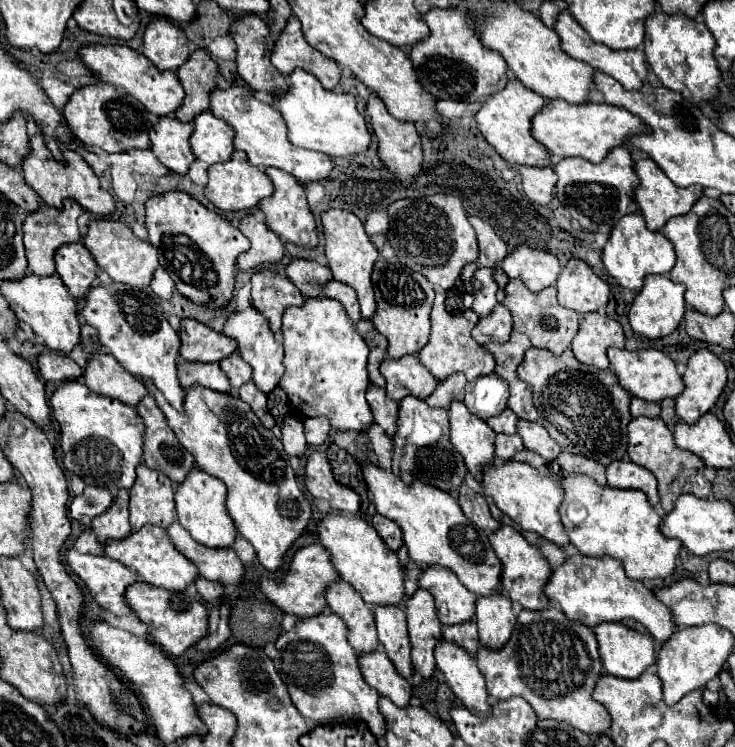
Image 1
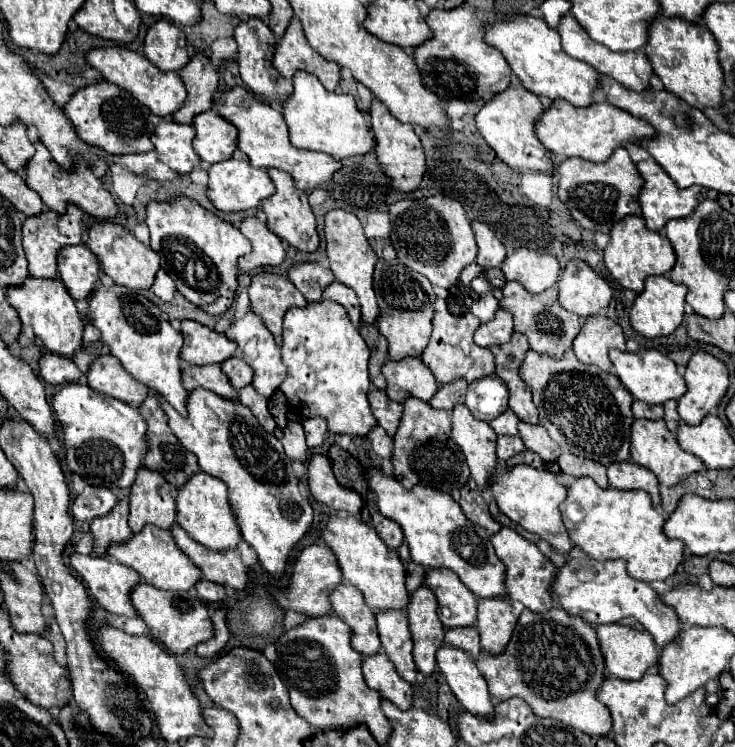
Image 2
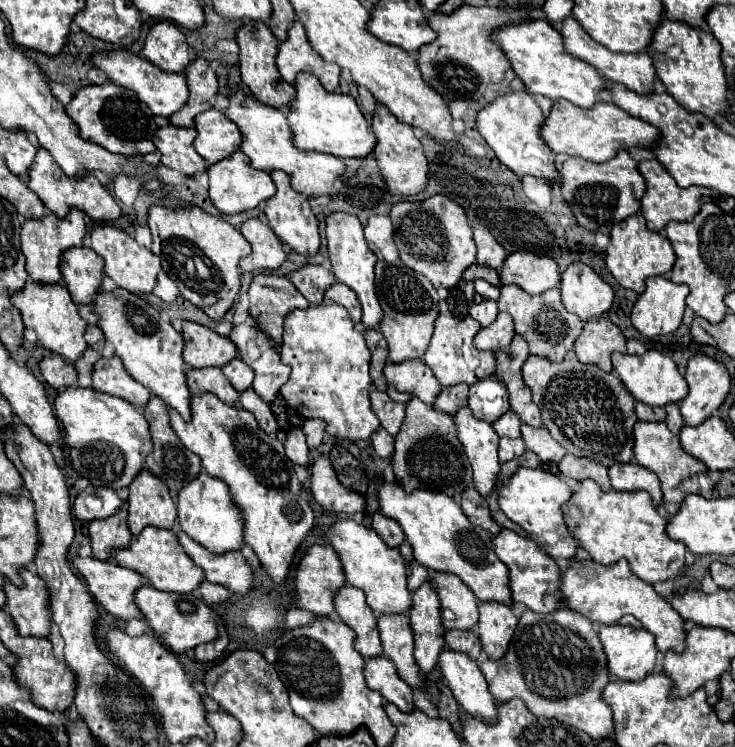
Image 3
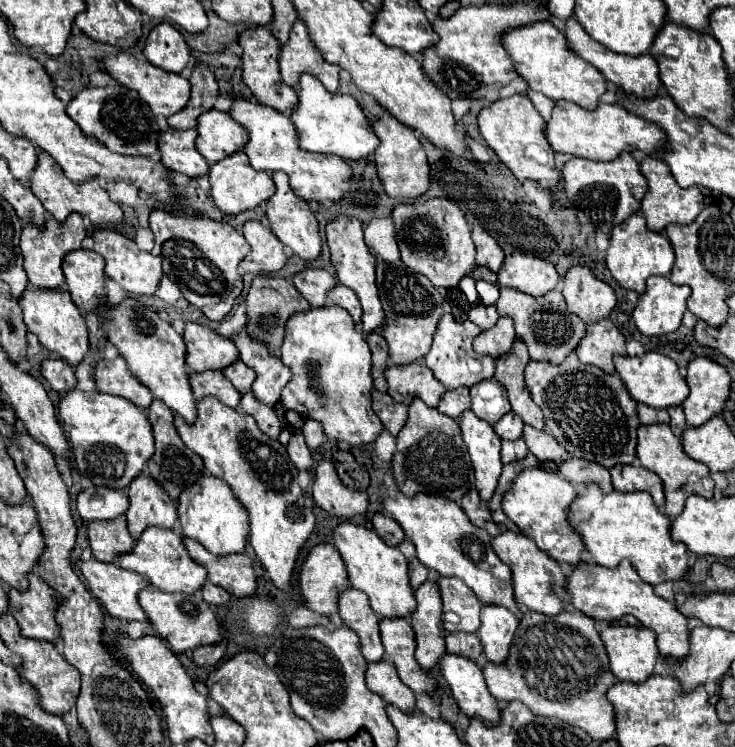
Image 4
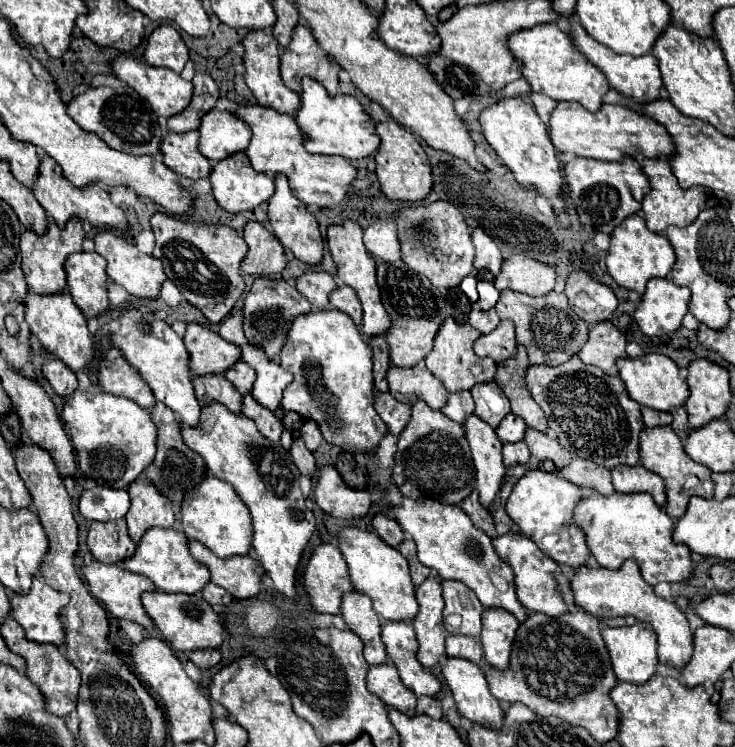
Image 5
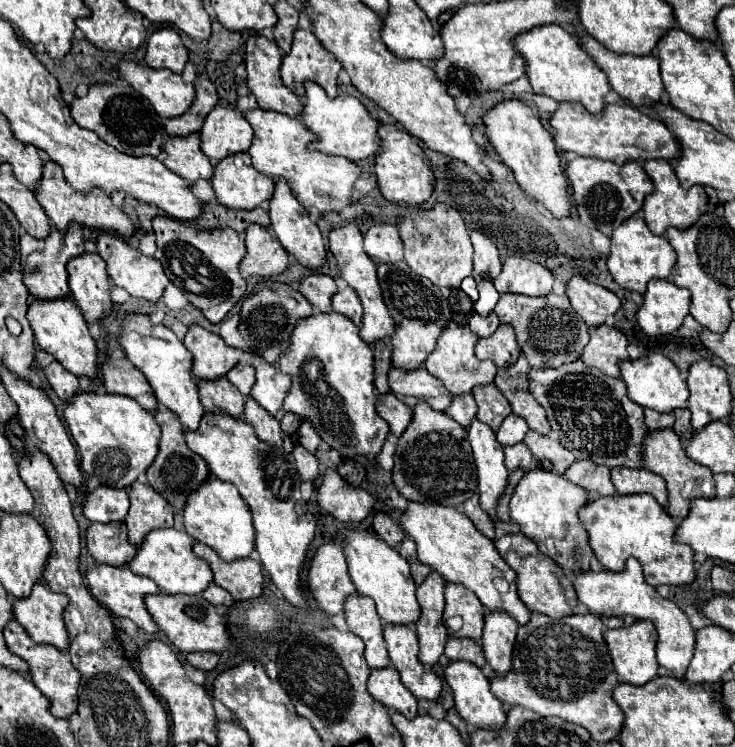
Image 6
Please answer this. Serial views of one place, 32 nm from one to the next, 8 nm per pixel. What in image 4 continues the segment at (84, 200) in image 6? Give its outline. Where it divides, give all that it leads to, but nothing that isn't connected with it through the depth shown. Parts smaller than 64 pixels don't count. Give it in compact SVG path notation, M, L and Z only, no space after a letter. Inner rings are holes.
M44 150L38 154L36 170L32 172L32 178L30 178L30 190L38 196L38 200L44 204L44 208L58 222L64 222L70 212L80 212L82 216L88 216L94 226L112 226L122 220L120 206L110 200L108 192L98 184L98 180L86 180L84 184L72 184L72 180L68 180L64 176L64 172L56 164L56 160L52 160L52 156L48 156L48 152L44 152Z

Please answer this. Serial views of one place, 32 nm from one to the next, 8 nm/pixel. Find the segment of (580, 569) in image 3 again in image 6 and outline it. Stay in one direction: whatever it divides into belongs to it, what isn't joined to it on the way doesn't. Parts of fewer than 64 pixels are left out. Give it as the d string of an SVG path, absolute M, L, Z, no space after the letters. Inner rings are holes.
M634 558L626 562L626 568L622 572L584 570L574 578L572 584L576 590L578 602L586 606L592 614L598 614L598 616L626 616L628 614L638 620L650 620L658 632L658 648L656 648L658 664L664 666L666 670L672 670L678 678L684 676L684 670L688 668L692 654L694 654L694 642L696 642L694 628L690 626L686 614L672 600L658 596L658 592L650 584L646 584L642 576L642 568Z

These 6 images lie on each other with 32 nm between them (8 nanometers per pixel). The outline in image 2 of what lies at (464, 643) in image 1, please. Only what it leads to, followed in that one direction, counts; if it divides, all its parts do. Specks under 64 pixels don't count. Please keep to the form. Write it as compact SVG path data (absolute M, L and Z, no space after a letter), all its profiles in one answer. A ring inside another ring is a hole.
M448 628L444 634L444 642L452 644L456 648L462 648L464 652L468 652L472 658L478 658L480 654L480 638L478 638L478 630L472 628Z

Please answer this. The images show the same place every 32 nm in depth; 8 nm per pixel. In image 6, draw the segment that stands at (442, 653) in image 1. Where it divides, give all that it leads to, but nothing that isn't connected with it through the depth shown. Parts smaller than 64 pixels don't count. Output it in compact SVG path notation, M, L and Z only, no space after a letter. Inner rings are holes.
M452 660L448 662L448 666L444 668L444 678L448 682L448 686L452 688L454 694L454 702L456 702L456 710L458 714L468 720L472 726L476 728L490 728L490 730L500 730L506 722L506 712L502 708L502 702L492 696L490 692L490 682L488 678L482 674L480 668L476 668L474 664L466 664L464 660Z

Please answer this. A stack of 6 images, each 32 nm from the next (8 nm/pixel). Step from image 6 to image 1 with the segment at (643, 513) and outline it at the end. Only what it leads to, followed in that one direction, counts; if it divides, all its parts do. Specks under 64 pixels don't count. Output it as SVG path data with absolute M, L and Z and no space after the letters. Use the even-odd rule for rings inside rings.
M566 474L560 480L564 490L564 502L560 506L560 518L568 532L570 542L584 554L584 556L612 556L622 562L624 572L632 580L644 578L666 578L674 572L680 540L666 538L658 526L660 516L648 504L644 492L638 490L618 490L612 486L600 486L596 480L584 474ZM572 502L578 502L586 510L586 518L574 524L566 510Z

